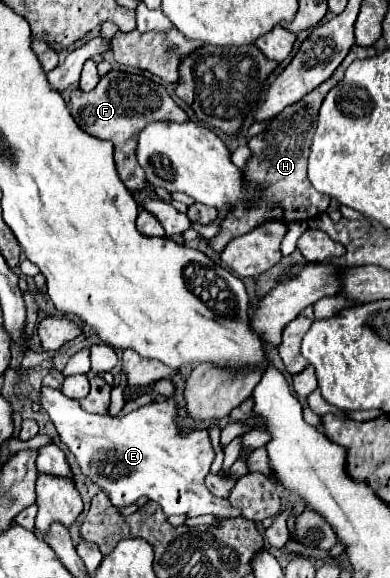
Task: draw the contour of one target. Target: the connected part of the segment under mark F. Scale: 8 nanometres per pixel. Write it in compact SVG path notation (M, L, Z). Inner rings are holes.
M110 70L106 76L100 78L98 86L92 92L82 92L82 90L72 90L70 94L70 112L76 120L76 124L90 136L100 138L100 140L110 140L114 144L114 160L118 174L126 188L130 192L140 192L146 186L146 178L142 172L142 166L136 160L136 148L138 148L138 132L146 128L146 124L160 120L160 122L186 122L188 116L186 112L168 96L164 86L136 86L132 92L132 80L126 76L126 72ZM126 96L136 96L134 102L126 102Z

